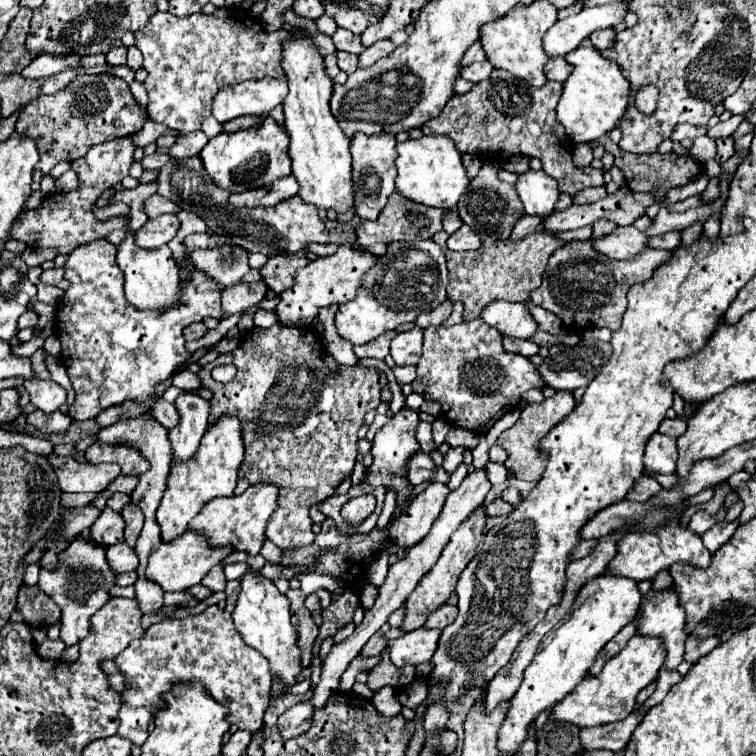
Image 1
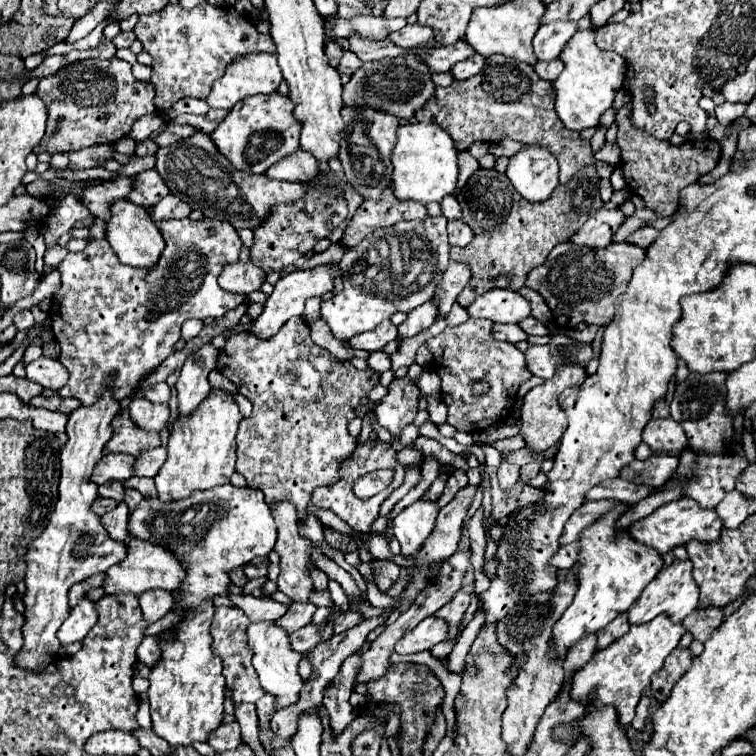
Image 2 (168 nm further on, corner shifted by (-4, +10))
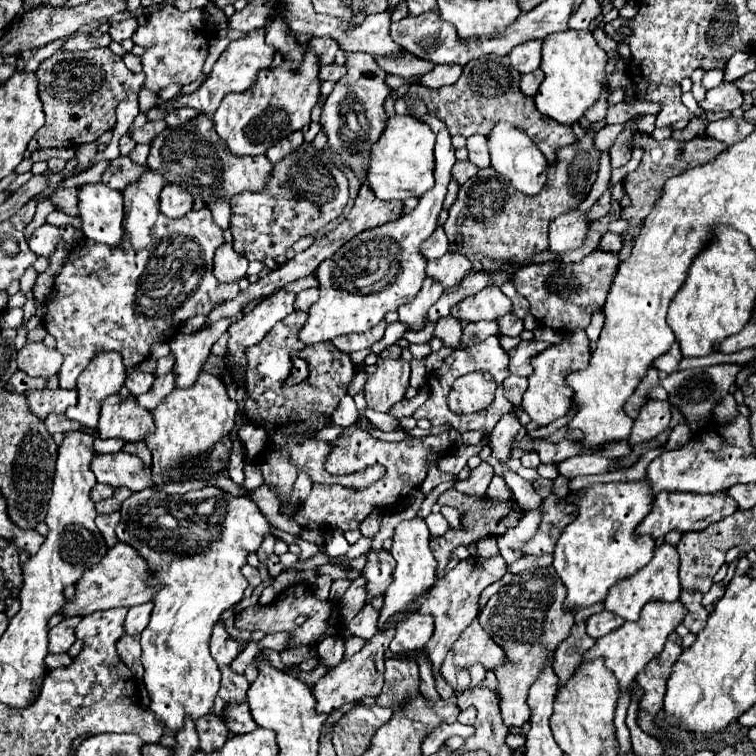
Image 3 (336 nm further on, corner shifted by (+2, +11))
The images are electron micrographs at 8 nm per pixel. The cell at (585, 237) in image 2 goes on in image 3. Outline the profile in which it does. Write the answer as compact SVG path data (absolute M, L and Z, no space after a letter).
M570 211L562 217L556 217L550 223L550 235L548 235L548 251L554 255L560 255L564 251L578 249L588 231L588 221L584 211Z

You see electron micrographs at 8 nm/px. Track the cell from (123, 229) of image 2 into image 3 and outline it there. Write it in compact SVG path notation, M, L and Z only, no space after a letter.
M102 183L78 185L78 217L82 221L82 233L88 239L104 245L118 245L124 239L124 205L120 191L112 191Z

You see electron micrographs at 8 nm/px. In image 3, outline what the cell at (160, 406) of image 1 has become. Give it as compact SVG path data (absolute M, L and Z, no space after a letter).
M132 369L128 375L126 375L126 387L128 391L136 397L136 395L142 395L146 393L150 387L152 387L152 381L154 381L154 375L152 373L142 373L138 369Z

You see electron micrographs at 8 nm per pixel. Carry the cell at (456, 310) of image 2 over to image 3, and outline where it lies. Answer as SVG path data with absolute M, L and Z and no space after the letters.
M450 315L450 317L444 317L442 323L436 325L434 329L434 337L438 337L442 341L444 347L452 347L452 349L462 349L462 325Z

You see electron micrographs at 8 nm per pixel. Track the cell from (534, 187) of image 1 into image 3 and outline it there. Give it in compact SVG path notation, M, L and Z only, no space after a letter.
M496 123L488 135L488 151L490 151L490 159L492 159L492 167L506 179L510 179L510 183L526 193L526 195L538 195L546 183L546 167L548 161L542 155L542 151L532 143L532 139L522 133L520 129L516 129L510 123Z

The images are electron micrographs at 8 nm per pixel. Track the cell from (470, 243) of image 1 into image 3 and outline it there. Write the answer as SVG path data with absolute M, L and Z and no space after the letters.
M438 227L438 229L422 243L422 249L420 249L420 253L422 253L428 261L442 257L446 251L448 251L448 239L446 239L446 233L444 233L442 227Z

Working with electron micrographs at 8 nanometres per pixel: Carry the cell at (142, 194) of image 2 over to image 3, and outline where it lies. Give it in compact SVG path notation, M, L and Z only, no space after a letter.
M120 155L120 157L112 159L108 169L102 173L102 183L108 185L110 189L122 191L126 185L130 185L130 181L136 181L144 169L146 167L136 165L130 157Z

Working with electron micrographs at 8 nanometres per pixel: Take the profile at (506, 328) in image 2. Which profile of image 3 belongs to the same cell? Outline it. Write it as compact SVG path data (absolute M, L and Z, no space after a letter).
M478 321L478 323L468 323L464 327L464 337L462 337L462 343L466 347L470 345L476 345L480 341L484 341L486 337L490 335L500 335L498 333L498 325L496 321Z

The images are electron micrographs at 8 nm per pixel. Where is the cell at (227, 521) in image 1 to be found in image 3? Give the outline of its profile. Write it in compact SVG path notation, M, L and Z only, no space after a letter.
M216 487L188 491L184 495L142 489L132 493L132 497L122 503L120 515L122 521L116 529L118 541L134 547L148 563L152 573L148 585L162 585L162 589L158 589L152 597L154 609L150 623L140 633L142 665L144 683L152 701L150 711L154 711L156 719L162 721L170 731L178 731L184 725L184 717L192 717L196 721L198 717L210 713L214 705L214 697L220 687L220 671L208 649L210 633L220 621L220 615L242 599L248 581L242 577L240 569L246 565L248 553L258 551L264 535L270 533L270 525L250 497L232 497Z

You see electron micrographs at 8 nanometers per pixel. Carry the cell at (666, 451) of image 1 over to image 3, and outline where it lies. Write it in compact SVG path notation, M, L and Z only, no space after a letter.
M656 399L646 401L638 417L634 419L628 443L636 445L642 441L650 441L656 435L660 435L664 429L668 429L668 423L670 423L670 405L666 401L656 401Z

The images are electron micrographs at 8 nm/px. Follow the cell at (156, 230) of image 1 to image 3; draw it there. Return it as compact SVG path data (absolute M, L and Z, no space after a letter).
M166 185L160 193L160 211L166 217L178 219L186 215L194 205L194 197L186 189L178 189L178 185Z

